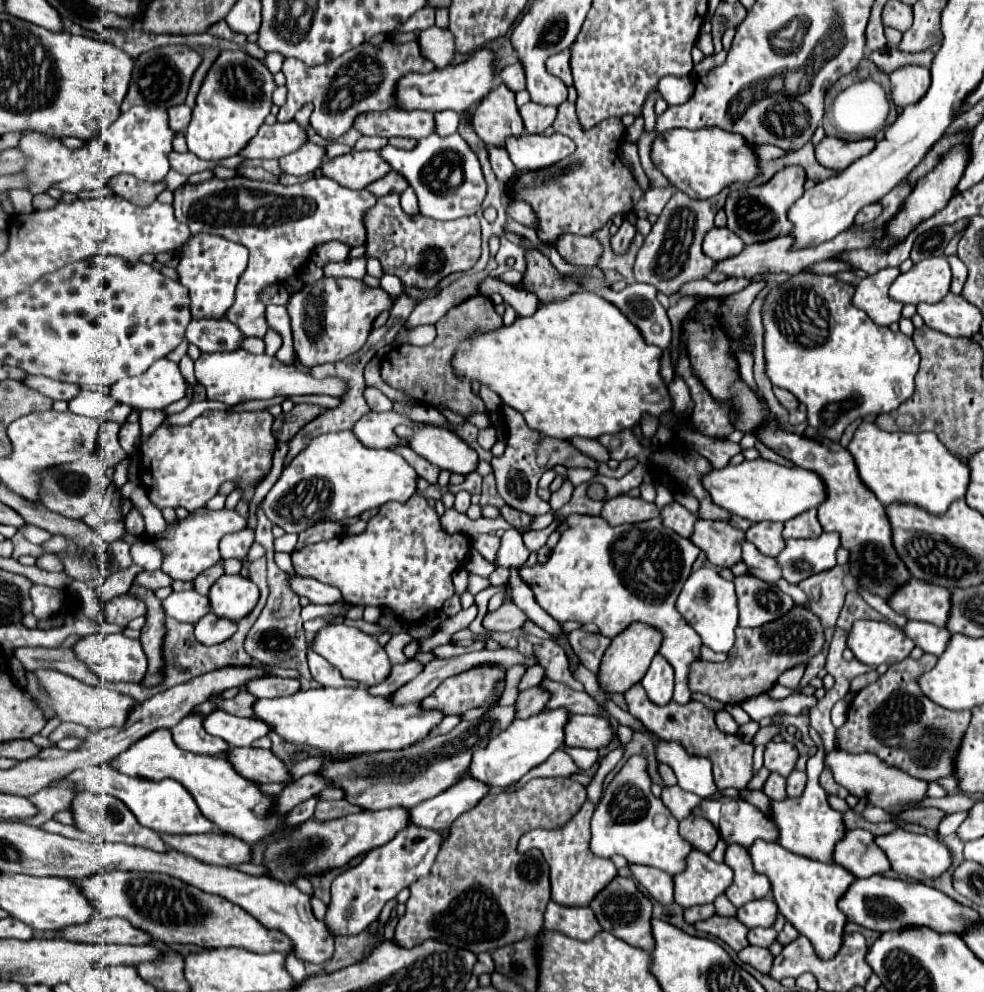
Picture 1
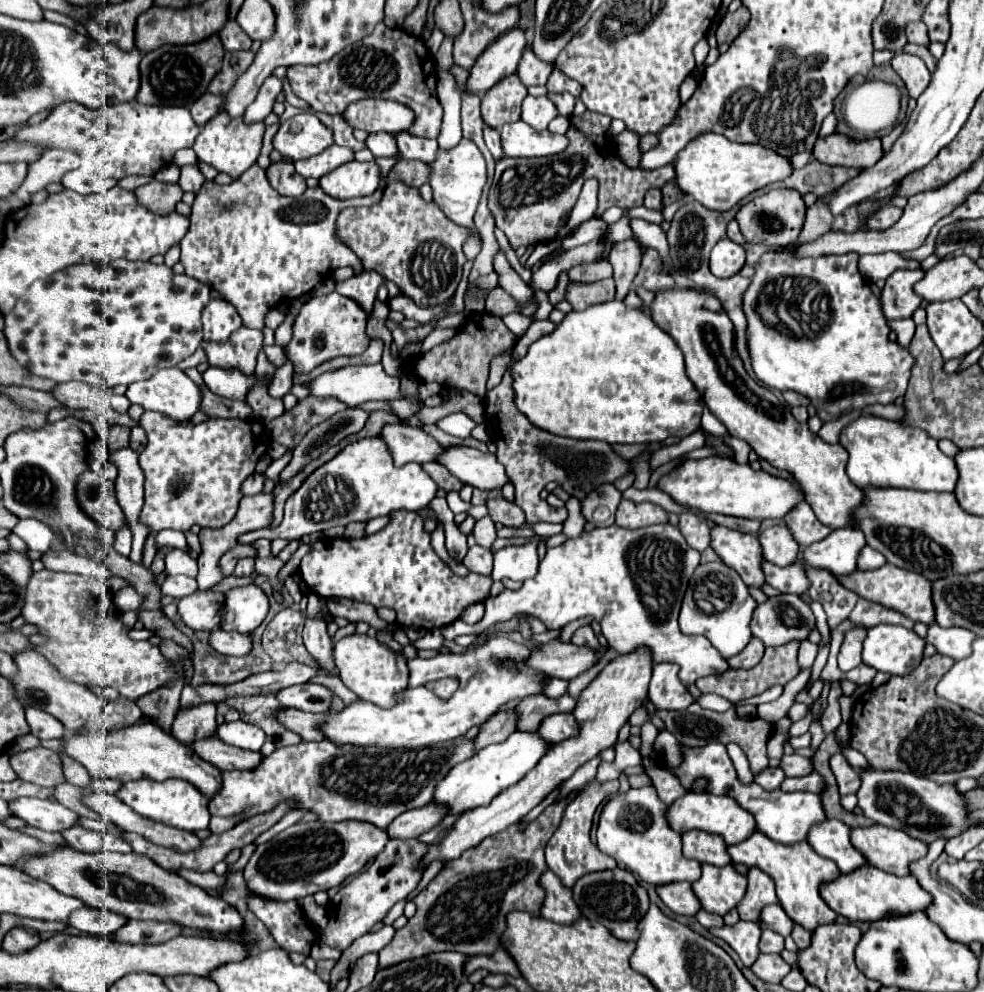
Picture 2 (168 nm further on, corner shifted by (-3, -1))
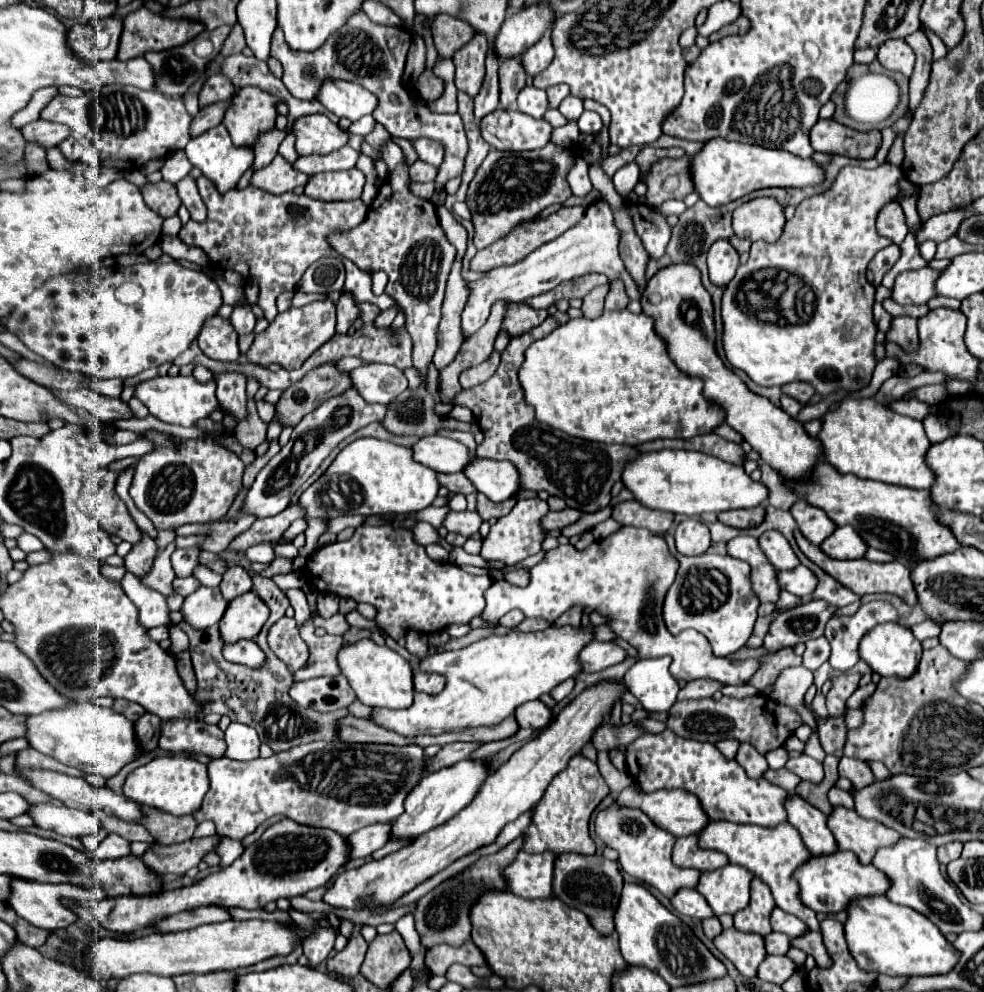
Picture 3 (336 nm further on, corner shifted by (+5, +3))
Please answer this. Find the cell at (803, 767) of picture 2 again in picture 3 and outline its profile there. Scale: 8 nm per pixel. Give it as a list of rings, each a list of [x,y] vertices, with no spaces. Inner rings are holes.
[[[799,754],[795,758],[789,758],[785,768],[791,770],[793,774],[797,774],[801,780],[809,780],[813,784],[819,784],[823,780],[823,764],[809,758],[807,754]]]

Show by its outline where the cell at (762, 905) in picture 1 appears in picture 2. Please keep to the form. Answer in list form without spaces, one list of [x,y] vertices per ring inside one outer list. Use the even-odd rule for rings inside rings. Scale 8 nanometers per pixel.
[[[771,904],[771,906],[765,906],[761,910],[761,916],[759,916],[761,924],[781,936],[789,936],[791,928],[793,928],[793,920],[785,914],[785,910],[779,906],[779,904]]]

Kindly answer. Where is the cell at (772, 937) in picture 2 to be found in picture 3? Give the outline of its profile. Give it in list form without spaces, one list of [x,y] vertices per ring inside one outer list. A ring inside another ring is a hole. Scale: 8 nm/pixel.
[[[771,932],[769,936],[765,936],[765,946],[769,954],[787,954],[787,950],[791,948],[791,938],[779,932]]]

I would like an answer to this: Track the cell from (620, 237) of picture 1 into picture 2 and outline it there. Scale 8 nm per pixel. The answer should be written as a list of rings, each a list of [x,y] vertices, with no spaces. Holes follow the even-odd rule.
[[[635,238],[613,244],[609,252],[609,262],[613,264],[613,278],[617,284],[617,300],[623,300],[631,288],[631,280],[635,278],[641,264],[641,246]]]

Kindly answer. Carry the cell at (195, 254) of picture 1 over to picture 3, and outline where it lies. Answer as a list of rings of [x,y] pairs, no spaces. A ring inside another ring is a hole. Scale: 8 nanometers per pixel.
[[[221,316],[207,320],[197,340],[199,340],[199,348],[203,350],[203,354],[211,360],[219,360],[219,362],[239,360],[237,332],[229,324],[229,320],[223,320]]]

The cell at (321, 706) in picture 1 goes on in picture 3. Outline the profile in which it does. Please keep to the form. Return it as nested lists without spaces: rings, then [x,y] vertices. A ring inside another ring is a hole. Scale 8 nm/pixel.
[[[549,626],[543,632],[509,630],[507,634],[491,634],[463,650],[433,654],[419,662],[417,670],[446,675],[445,690],[435,696],[417,692],[411,708],[379,708],[371,720],[385,728],[393,728],[393,732],[401,736],[443,734],[463,728],[495,726],[511,716],[523,702],[537,700],[541,694],[549,694],[563,680],[575,678],[581,672],[579,652],[589,642],[593,642],[591,626]]]

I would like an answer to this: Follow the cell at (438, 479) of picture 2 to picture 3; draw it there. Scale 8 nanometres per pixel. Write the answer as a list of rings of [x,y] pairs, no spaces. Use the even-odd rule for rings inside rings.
[[[439,474],[439,482],[445,486],[445,488],[449,488],[453,494],[471,494],[471,492],[475,492],[475,486],[469,482],[469,478],[465,476],[465,474],[453,474],[453,476],[441,476]]]

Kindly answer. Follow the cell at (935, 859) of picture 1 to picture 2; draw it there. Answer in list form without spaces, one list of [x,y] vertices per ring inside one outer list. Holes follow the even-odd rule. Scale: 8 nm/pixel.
[[[879,824],[869,828],[855,828],[851,832],[851,842],[871,866],[895,876],[911,874],[911,862],[923,858],[929,850],[923,840],[913,838],[903,830]]]

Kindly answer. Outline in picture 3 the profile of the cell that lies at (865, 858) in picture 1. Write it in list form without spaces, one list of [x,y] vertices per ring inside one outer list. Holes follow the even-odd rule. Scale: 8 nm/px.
[[[791,794],[785,800],[785,812],[787,812],[787,822],[797,828],[801,834],[803,844],[809,848],[811,854],[831,854],[837,852],[837,842],[833,834],[827,828],[827,816],[805,802],[801,796]]]

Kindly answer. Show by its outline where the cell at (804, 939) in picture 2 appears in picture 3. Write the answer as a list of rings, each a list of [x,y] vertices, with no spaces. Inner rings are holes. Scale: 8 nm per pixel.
[[[807,932],[805,936],[793,940],[793,946],[807,952],[809,956],[813,956],[817,960],[819,968],[829,968],[833,964],[833,960],[827,954],[827,948],[823,944],[823,936],[819,932]]]

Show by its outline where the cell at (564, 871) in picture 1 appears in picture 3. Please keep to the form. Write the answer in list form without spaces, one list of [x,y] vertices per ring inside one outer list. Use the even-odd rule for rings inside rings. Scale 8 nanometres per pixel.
[[[577,754],[571,758],[569,766],[565,770],[561,770],[553,782],[549,784],[549,788],[545,790],[543,798],[539,800],[539,804],[533,808],[531,812],[531,824],[529,828],[523,830],[523,840],[525,852],[545,852],[551,850],[553,854],[563,854],[563,852],[577,852],[577,854],[595,854],[595,842],[589,836],[589,818],[593,814],[593,810],[599,806],[599,802],[609,794],[609,786],[605,784],[605,780],[599,774],[599,768],[593,760]],[[593,776],[597,780],[597,788],[593,792],[585,790],[581,780]]]

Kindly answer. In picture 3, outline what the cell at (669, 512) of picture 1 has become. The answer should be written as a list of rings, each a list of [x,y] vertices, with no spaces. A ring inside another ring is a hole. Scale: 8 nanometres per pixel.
[[[683,520],[675,530],[677,552],[683,556],[699,556],[711,546],[711,534],[707,524],[699,520]]]

